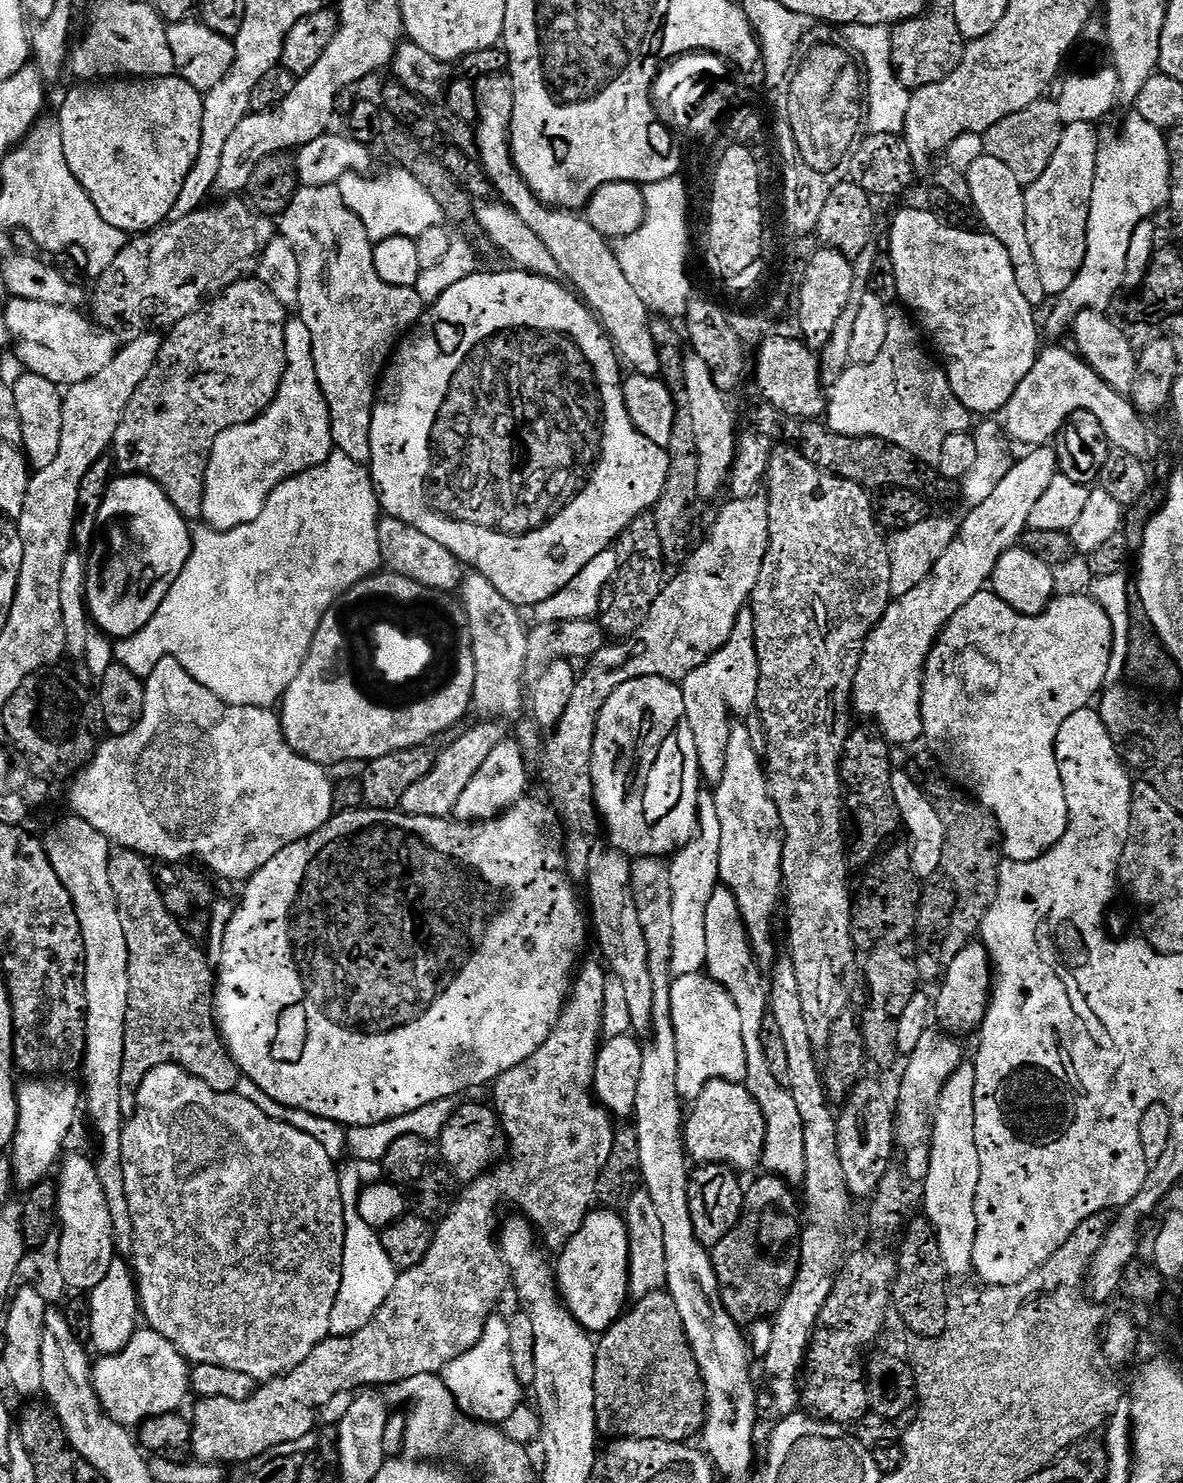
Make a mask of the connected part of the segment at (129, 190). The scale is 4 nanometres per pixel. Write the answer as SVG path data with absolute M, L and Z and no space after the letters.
M175 74L151 78L112 78L107 82L84 82L76 87L80 88L72 88L65 94L58 113L62 134L62 154L65 155L65 164L70 168L70 174L74 174L74 178L86 192L100 217L110 226L114 226L117 232L143 234L162 224L171 215L176 198L184 185L184 179L190 174L192 163L200 153L200 123L204 109L201 93Z

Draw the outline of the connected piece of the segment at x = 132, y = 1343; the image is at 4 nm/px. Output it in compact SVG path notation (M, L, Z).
M141 1327L129 1338L120 1353L114 1353L112 1356L100 1356L96 1361L90 1368L91 1384L96 1391L96 1397L100 1399L100 1405L104 1407L104 1413L119 1424L139 1426L143 1420L148 1420L152 1416L161 1416L167 1412L183 1409L184 1399L190 1396L189 1361L185 1360L184 1355L153 1328Z

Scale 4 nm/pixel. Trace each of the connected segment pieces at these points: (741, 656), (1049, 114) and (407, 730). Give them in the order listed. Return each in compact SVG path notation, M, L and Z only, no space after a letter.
M745 610L741 612L728 641L682 682L686 719L694 738L700 775L707 783L709 780L709 785L719 784L726 768L726 746L734 723L732 708L736 712L743 708L751 709L756 703L759 681L754 622L751 611Z
M1045 98L1026 106L1026 110L1018 110L1002 122L994 122L990 130L982 133L984 138L984 154L990 158L998 158L1014 173L1021 186L1038 182L1042 178L1046 166L1050 166L1050 158L1054 158L1054 150L1058 150L1058 142L1062 142L1064 119L1058 110L1056 100Z
M377 574L369 576L360 584L356 584L344 596L340 597L327 612L324 613L322 622L312 639L310 650L290 686L284 691L284 698L278 708L280 731L284 733L284 743L297 752L299 756L306 757L310 762L321 766L331 766L334 763L346 762L347 759L370 761L382 758L391 752L419 748L427 745L432 739L438 738L441 733L465 719L468 708L473 707L472 691L474 690L474 662L472 644L462 640L466 630L463 607L455 599L448 598L445 604L435 604L438 600L437 593L431 589L423 588L405 576L395 574Z

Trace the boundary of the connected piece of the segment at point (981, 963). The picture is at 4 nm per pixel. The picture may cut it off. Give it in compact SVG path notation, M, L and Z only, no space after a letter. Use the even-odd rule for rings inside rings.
M968 942L949 964L942 977L944 990L934 998L934 1020L943 1031L956 1038L964 1038L967 1032L975 1033L984 1023L992 991L994 969L983 943Z

